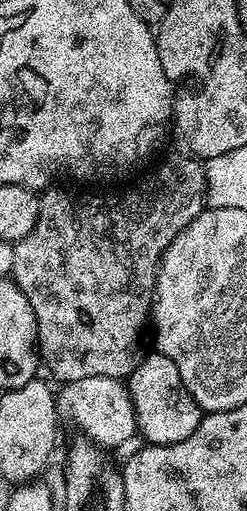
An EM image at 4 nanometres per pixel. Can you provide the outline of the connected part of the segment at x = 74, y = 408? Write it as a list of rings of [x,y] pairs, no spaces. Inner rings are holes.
[[[82,377],[82,381],[65,383],[55,392],[56,410],[61,420],[69,419],[80,430],[79,434],[105,449],[114,449],[126,437],[138,431],[136,414],[128,388],[119,379]]]

